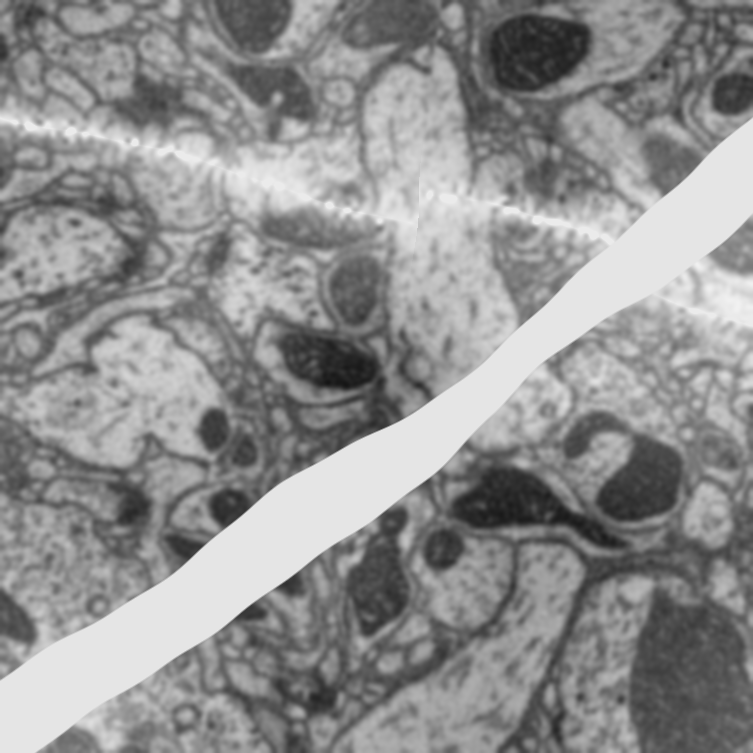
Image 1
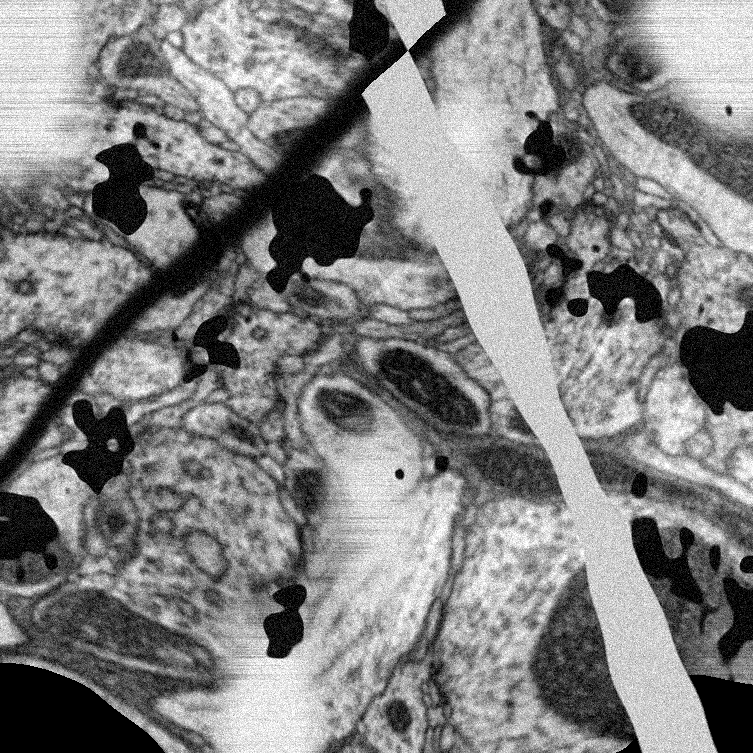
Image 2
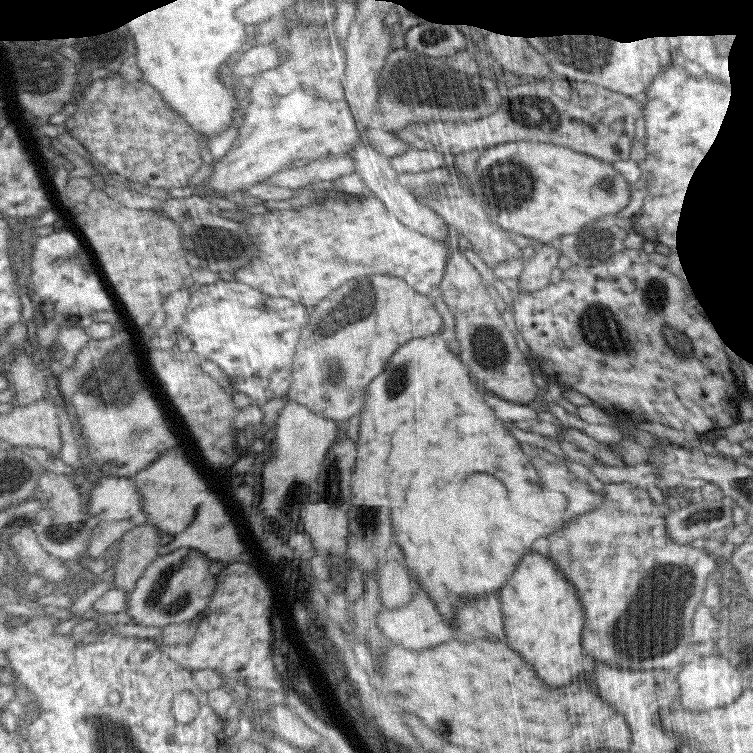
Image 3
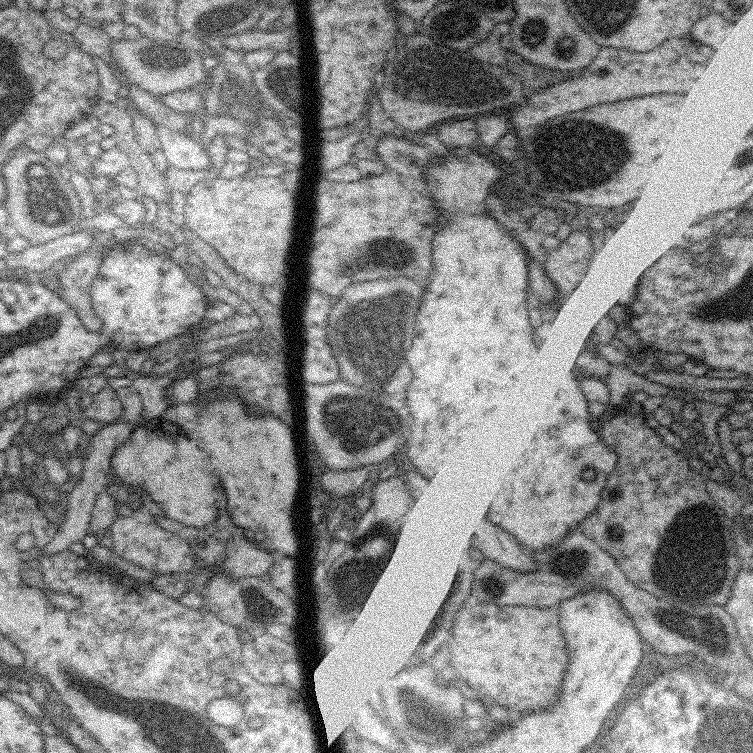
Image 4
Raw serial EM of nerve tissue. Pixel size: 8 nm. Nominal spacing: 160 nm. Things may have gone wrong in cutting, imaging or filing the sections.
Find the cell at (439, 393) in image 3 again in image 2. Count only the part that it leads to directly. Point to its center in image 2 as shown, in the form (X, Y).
(494, 75)

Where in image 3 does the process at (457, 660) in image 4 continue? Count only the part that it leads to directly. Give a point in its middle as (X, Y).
(486, 701)

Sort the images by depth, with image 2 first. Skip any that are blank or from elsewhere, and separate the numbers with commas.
2, 1, 4, 3

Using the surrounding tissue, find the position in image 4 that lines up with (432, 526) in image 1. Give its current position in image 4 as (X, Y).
(460, 588)

